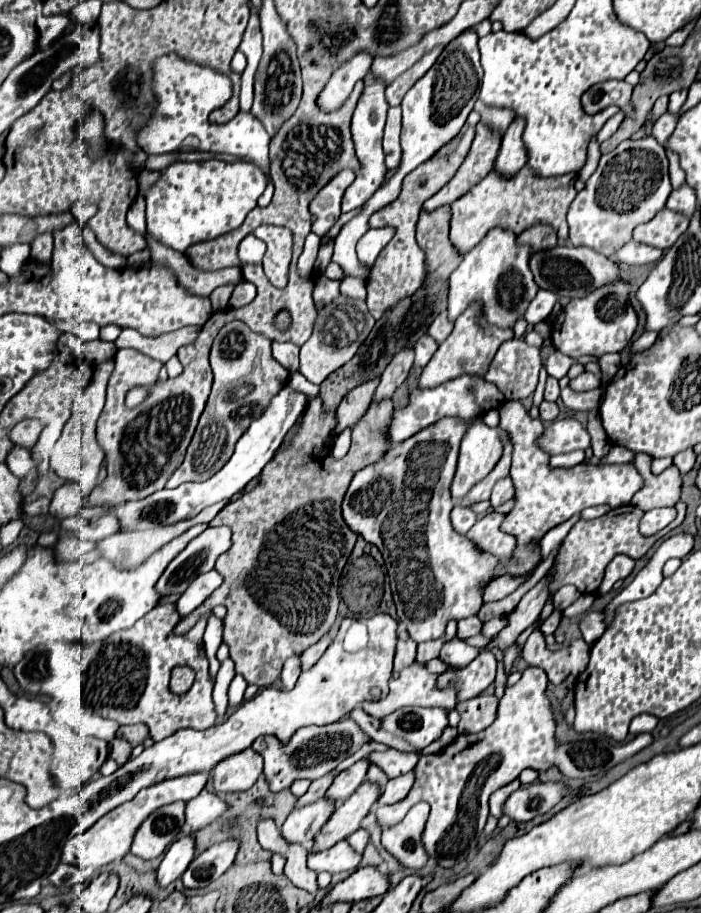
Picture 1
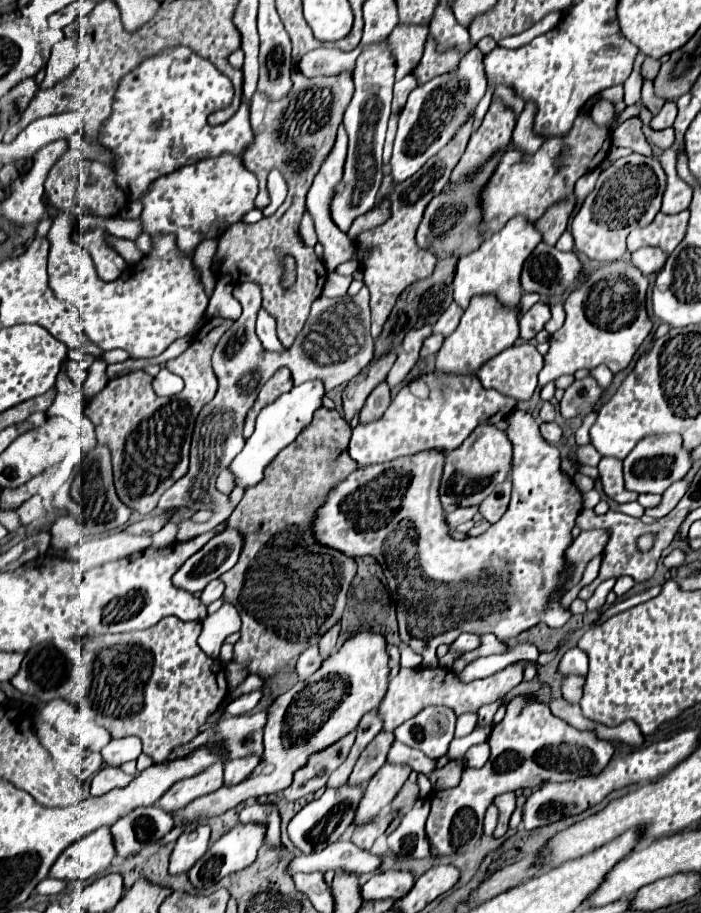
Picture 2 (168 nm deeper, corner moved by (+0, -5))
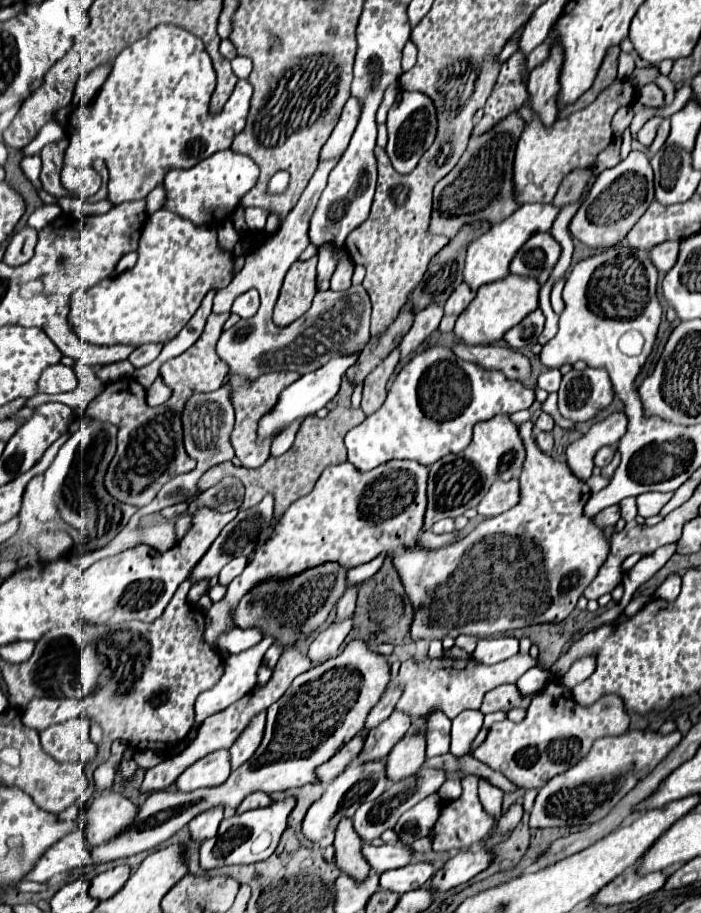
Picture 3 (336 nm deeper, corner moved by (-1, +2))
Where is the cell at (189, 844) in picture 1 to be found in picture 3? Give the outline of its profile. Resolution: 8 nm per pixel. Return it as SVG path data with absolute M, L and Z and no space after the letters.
M213 807L211 811L203 811L201 815L197 815L191 823L189 823L189 829L191 829L191 837L193 839L209 839L209 837L215 837L217 835L217 829L219 829L219 823L223 819L223 807Z

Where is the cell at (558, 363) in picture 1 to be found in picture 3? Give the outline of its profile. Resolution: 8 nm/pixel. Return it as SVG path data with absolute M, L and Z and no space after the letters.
M433 345L421 353L417 353L395 377L391 389L387 391L387 399L373 415L369 415L361 425L353 427L345 435L347 459L359 471L371 471L377 465L383 465L391 459L411 459L425 467L433 465L441 457L449 453L459 453L471 443L471 429L479 421L487 421L499 413L515 413L521 409L529 409L535 401L533 389L527 389L523 383L507 379L501 371L491 371L477 367L475 363L467 363L449 347Z

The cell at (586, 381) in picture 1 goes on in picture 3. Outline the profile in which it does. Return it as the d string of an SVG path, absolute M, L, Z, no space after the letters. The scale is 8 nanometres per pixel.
M571 369L561 379L559 413L575 423L591 421L613 401L613 383L603 369Z

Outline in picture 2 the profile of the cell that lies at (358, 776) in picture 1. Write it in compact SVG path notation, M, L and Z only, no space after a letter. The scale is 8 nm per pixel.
M380 732L368 746L366 750L360 754L352 774L350 774L350 780L348 784L352 786L362 786L366 784L386 762L386 754L388 754L388 748L394 740L394 734L386 734L386 732Z

